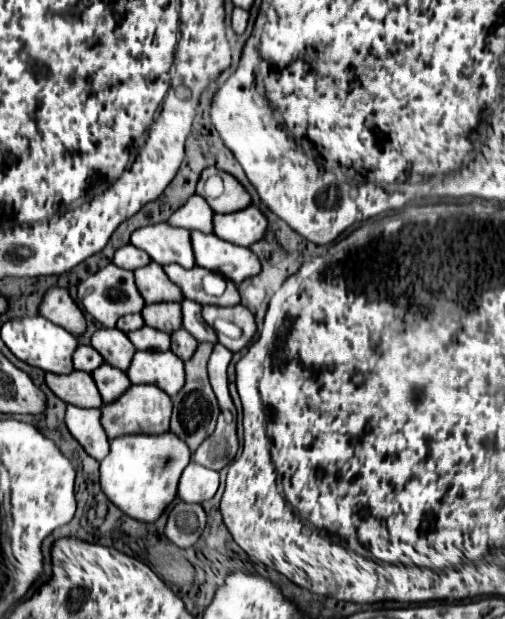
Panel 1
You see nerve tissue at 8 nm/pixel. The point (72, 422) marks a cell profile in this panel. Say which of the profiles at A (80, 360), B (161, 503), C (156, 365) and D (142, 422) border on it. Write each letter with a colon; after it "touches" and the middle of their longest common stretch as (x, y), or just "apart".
A: apart
B: touches (108, 451)
C: apart
D: touches (103, 426)

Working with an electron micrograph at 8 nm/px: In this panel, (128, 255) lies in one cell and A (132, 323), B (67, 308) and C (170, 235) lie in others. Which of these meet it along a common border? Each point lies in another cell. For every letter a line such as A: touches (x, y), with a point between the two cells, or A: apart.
A: apart
B: apart
C: touches (143, 250)

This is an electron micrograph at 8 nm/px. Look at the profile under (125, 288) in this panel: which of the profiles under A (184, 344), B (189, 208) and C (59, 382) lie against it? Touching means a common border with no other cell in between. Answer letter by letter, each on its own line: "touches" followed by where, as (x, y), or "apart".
A: apart
B: apart
C: apart

